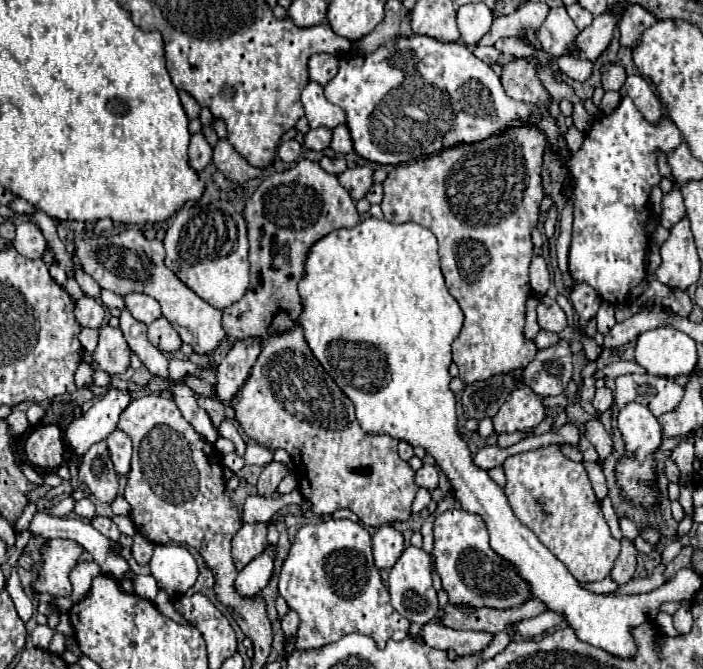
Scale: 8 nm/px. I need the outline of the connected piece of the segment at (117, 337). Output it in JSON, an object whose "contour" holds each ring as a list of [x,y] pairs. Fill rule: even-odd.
{"contour":[[[110,325],[100,329],[94,359],[96,359],[96,365],[110,375],[120,375],[128,369],[128,365],[130,365],[130,347],[124,341],[124,335],[122,335],[120,329],[114,329]]]}

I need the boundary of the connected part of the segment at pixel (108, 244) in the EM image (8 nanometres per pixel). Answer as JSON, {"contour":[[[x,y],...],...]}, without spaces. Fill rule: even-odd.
{"contour":[[[126,229],[118,235],[76,239],[76,255],[82,261],[82,269],[92,275],[100,287],[118,295],[138,291],[154,297],[162,307],[162,315],[174,325],[182,343],[192,345],[194,353],[208,355],[224,341],[226,333],[222,327],[222,311],[202,301],[164,265],[164,247],[158,239],[148,241],[140,231]]]}

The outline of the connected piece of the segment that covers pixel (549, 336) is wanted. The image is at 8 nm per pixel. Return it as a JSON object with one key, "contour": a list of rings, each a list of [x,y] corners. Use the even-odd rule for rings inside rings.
{"contour":[[[540,331],[538,335],[536,335],[536,339],[534,339],[534,343],[536,343],[536,347],[538,349],[546,349],[546,347],[552,347],[552,345],[556,345],[560,339],[558,339],[558,335],[556,333],[550,333],[550,331]]]}

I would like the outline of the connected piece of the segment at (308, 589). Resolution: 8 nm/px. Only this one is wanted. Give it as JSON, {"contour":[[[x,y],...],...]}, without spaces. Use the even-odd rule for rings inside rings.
{"contour":[[[330,519],[316,525],[304,525],[296,533],[278,575],[278,591],[288,607],[300,617],[296,637],[298,651],[324,647],[348,633],[368,635],[384,649],[388,639],[402,641],[410,629],[410,623],[394,613],[394,607],[390,605],[390,593],[372,559],[370,533],[360,523]]]}

